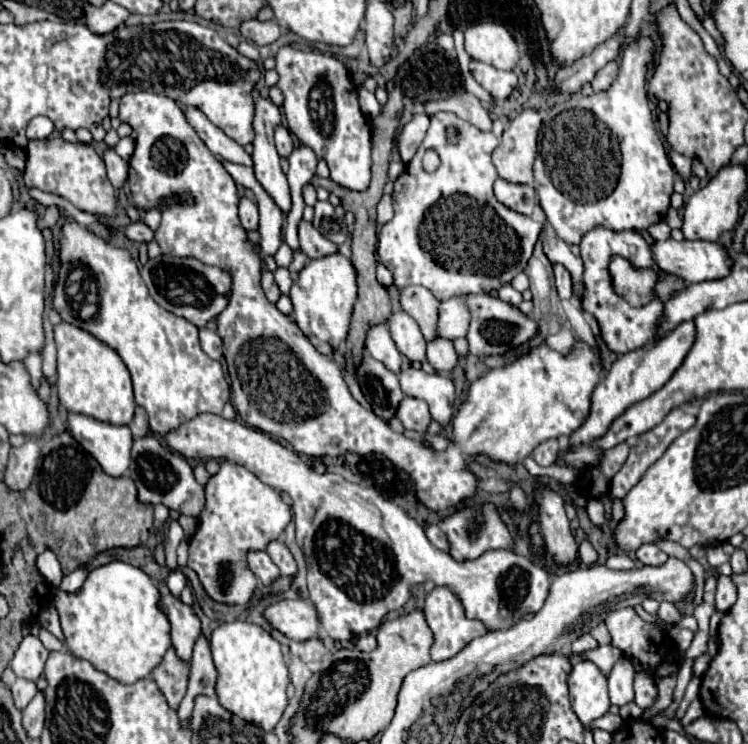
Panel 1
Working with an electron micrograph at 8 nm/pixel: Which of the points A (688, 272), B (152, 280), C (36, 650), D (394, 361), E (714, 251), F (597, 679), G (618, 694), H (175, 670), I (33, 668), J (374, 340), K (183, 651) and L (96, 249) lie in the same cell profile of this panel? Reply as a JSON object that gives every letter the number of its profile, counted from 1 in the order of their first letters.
{"A":1,"B":2,"C":3,"D":4,"E":1,"F":5,"G":6,"H":7,"I":3,"J":4,"K":8,"L":9}

